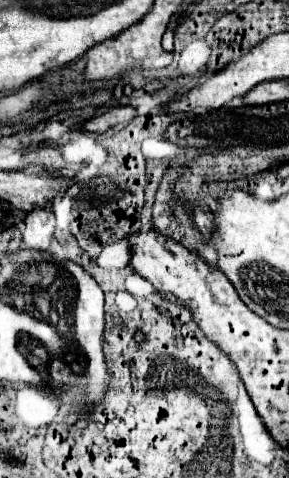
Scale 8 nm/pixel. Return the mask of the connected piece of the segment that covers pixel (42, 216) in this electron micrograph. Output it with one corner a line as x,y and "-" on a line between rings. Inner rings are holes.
52,206
32,210
26,216
26,230
22,234
22,250
50,250
54,236
54,212

